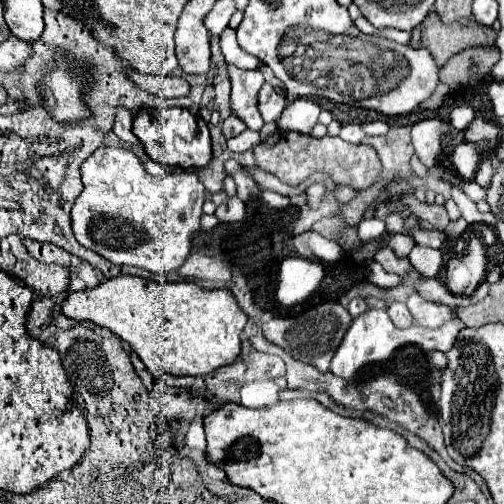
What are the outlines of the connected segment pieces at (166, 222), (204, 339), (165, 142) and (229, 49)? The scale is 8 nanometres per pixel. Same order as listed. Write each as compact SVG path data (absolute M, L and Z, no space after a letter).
M100 147L82 163L80 171L84 191L76 197L70 211L72 231L80 245L96 251L114 265L134 265L152 273L172 273L184 265L192 249L192 235L200 229L202 205L206 201L206 189L194 171L154 177L146 173L132 151L120 147Z
M134 275L112 277L94 289L70 293L62 303L62 315L76 321L92 321L98 327L110 329L136 351L154 377L208 375L218 367L234 363L234 359L240 355L240 333L248 321L246 313L240 311L234 295L228 289L202 289L194 283L158 283Z
M150 109L140 111L134 121L136 137L142 141L146 155L156 159L168 169L200 169L212 163L212 141L208 133L208 125L202 117L192 115L188 109Z
M226 29L220 35L220 47L225 57L226 63L238 67L238 69L258 69L260 61L256 57L252 57L250 53L246 53L238 44L236 31L234 29Z

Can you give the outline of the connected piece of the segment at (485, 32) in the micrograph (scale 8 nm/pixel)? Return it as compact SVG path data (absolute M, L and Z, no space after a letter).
M430 13L422 25L412 31L412 47L426 47L434 55L438 67L444 67L450 57L470 47L490 47L496 41L496 31L492 27L472 25L442 25L436 13Z

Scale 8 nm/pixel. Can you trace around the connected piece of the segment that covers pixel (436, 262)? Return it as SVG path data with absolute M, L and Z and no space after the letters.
M414 245L412 253L410 253L410 263L414 265L414 269L420 275L424 275L424 277L436 277L436 273L442 267L442 253L438 249Z

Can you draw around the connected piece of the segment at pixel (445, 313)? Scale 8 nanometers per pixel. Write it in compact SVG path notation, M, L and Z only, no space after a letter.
M418 291L408 295L406 305L414 315L414 323L420 325L420 327L430 327L432 329L432 327L440 327L448 319L454 319L454 309L452 307L434 303L430 299L424 299Z

